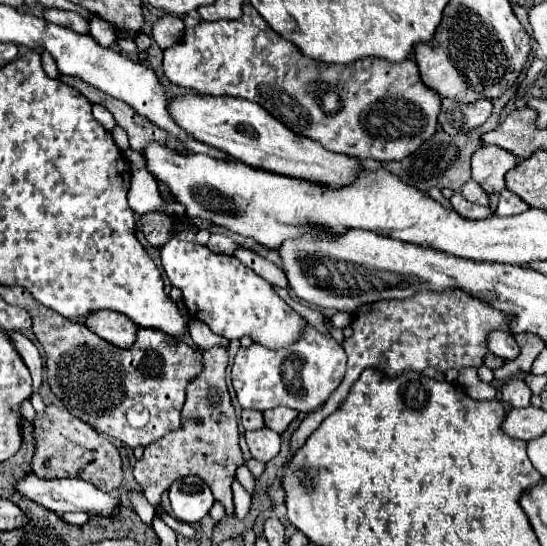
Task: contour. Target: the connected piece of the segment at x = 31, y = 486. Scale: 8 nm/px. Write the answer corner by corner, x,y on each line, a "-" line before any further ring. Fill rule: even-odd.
28,472
26,476
22,476
16,482
16,492
28,500
34,500
36,504
56,512
58,516
66,514
66,512
88,512
94,516
112,516
116,512
116,506
120,504
118,498
112,498
110,494
104,494
102,490
94,488
92,484
86,484
84,480
76,480
76,478
54,478
54,480
44,480
38,478
34,472

